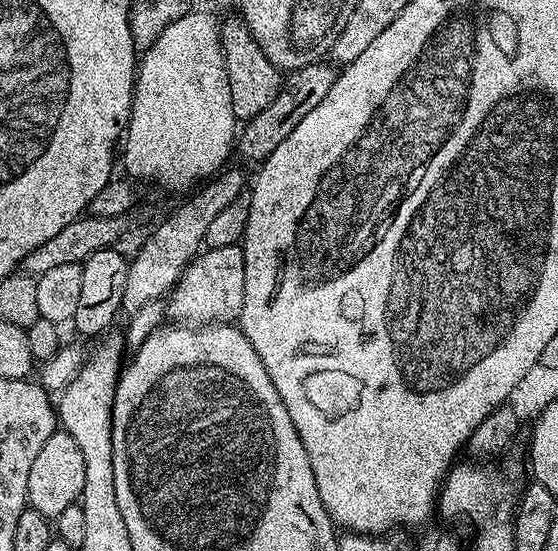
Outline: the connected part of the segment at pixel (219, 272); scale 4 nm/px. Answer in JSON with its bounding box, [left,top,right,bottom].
[168,245,244,327]

